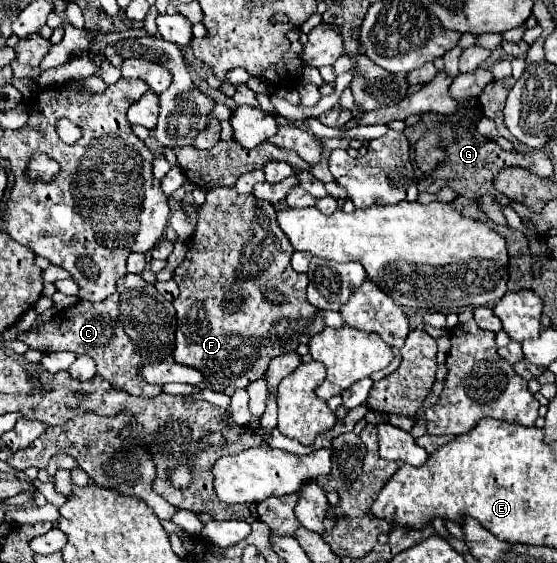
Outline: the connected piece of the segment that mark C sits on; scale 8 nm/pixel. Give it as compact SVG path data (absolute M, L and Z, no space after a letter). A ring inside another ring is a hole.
M125 274L117 280L117 290L101 302L77 302L71 308L55 312L49 322L43 322L29 334L19 334L17 340L25 342L31 350L57 352L69 350L77 356L89 354L101 378L131 396L149 398L157 394L157 386L145 382L139 368L145 362L163 362L173 356L177 318L175 308L165 300L153 284L145 282L139 274ZM151 350L151 356L147 356Z

